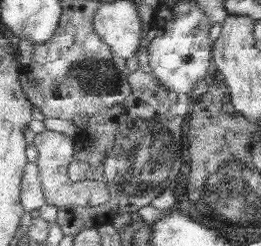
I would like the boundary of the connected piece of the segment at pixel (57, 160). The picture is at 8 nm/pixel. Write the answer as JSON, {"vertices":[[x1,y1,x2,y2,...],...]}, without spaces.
{"vertices":[[45,129,41,134,35,136,34,146,38,150,37,165,41,170,41,177,44,185,44,196,46,204,58,208,72,206,93,209,96,205,104,204,110,199,110,189,107,182,98,180,73,181,69,177,69,168,76,154,77,140,66,134]]}

